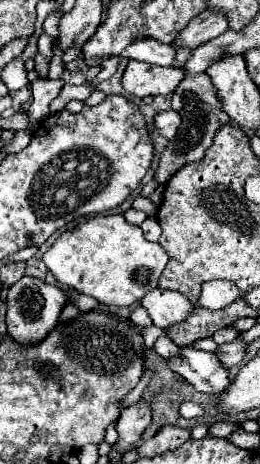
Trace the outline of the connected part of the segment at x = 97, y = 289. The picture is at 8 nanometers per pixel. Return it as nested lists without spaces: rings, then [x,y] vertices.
[[[97,215],[65,231],[43,255],[43,261],[59,283],[91,295],[103,305],[123,307],[157,287],[169,257],[159,243],[147,241],[141,227],[127,223],[123,215]]]

